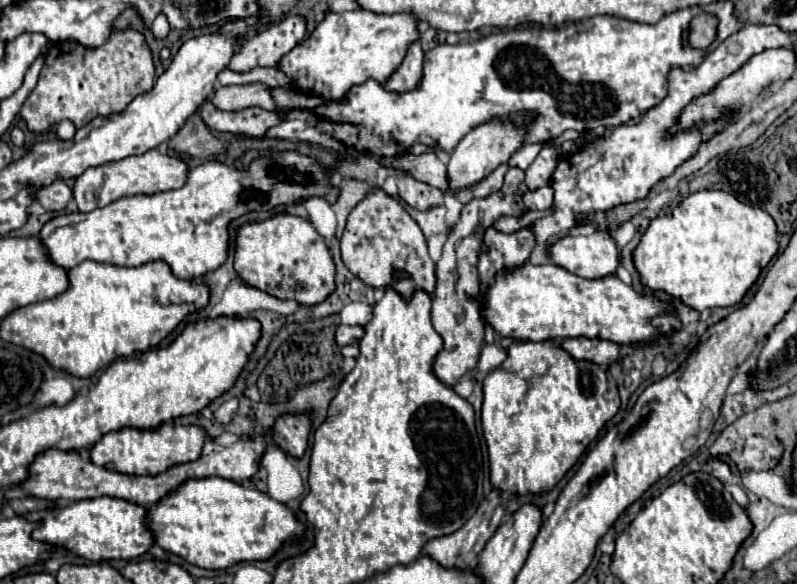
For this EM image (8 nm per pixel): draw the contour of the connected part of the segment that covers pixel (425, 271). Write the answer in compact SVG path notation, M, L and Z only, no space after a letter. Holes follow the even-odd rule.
M381 187L369 191L365 199L359 201L359 205L351 211L341 237L341 257L345 267L371 287L385 289L387 285L393 285L405 299L409 299L415 289L425 289L427 293L435 291L435 263L427 253L427 241L421 227L405 211L405 207ZM393 269L405 269L411 273L411 279L395 281L391 277Z

